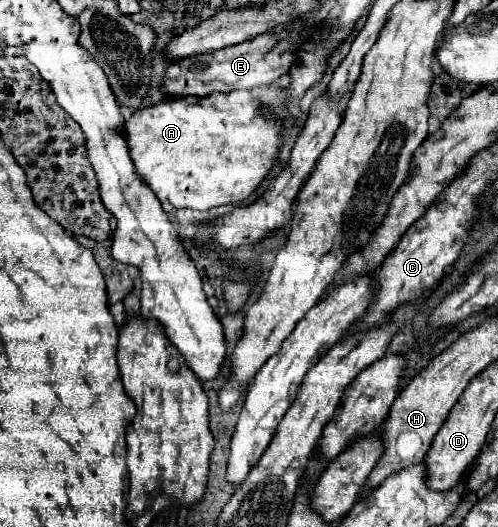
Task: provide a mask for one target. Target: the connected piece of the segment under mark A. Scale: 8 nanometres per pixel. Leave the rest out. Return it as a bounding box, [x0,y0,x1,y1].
[122,90,284,210]

